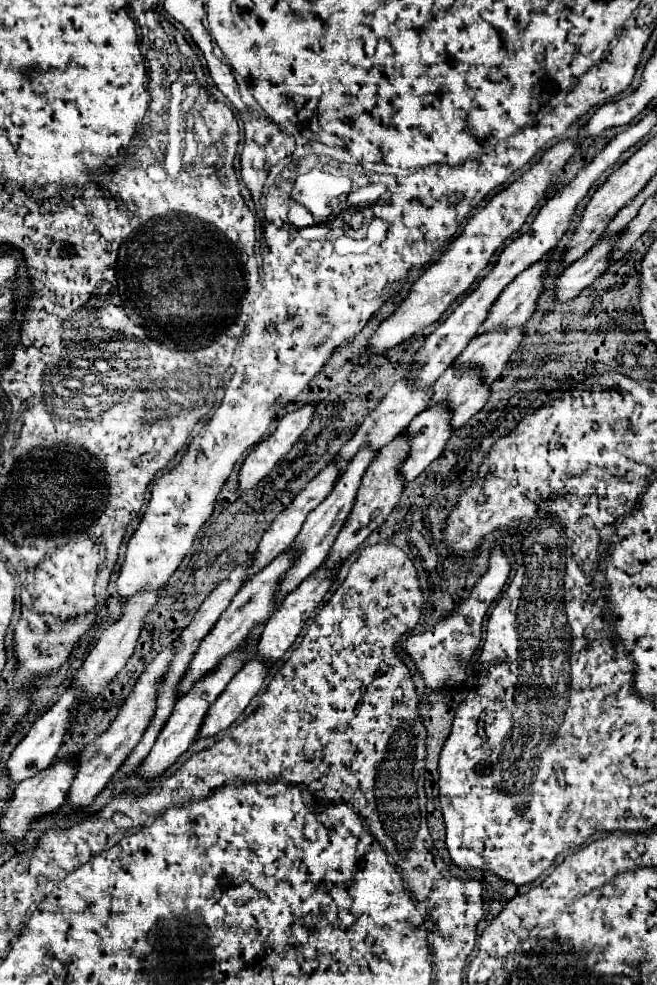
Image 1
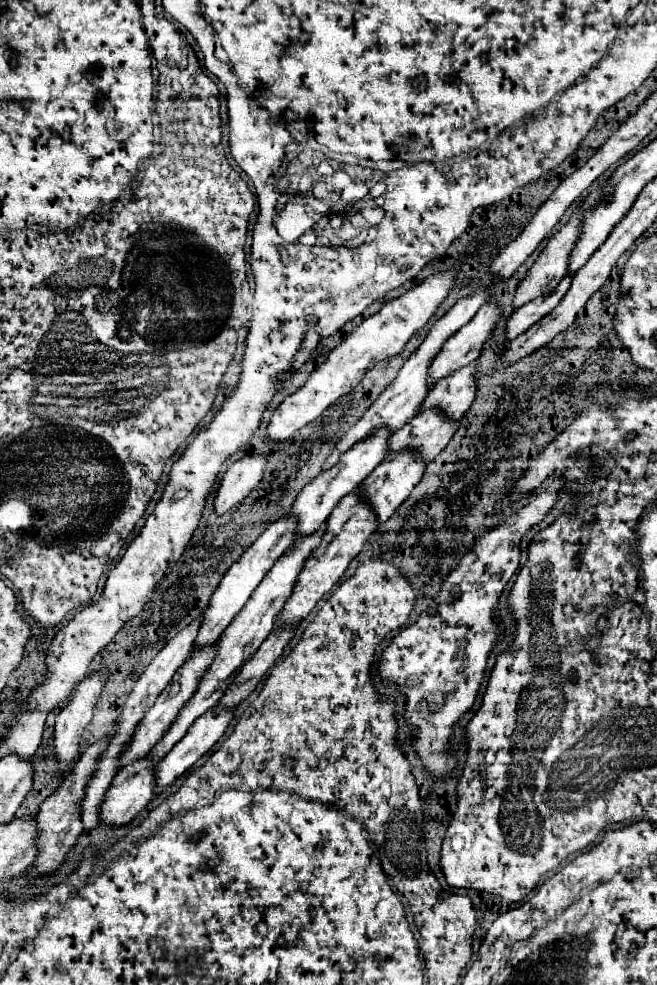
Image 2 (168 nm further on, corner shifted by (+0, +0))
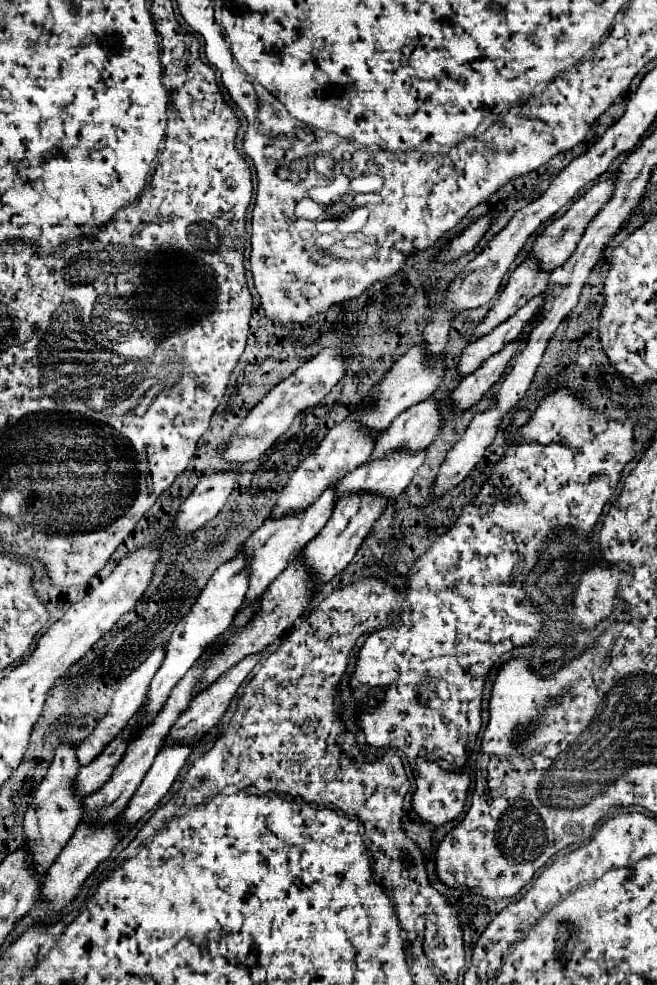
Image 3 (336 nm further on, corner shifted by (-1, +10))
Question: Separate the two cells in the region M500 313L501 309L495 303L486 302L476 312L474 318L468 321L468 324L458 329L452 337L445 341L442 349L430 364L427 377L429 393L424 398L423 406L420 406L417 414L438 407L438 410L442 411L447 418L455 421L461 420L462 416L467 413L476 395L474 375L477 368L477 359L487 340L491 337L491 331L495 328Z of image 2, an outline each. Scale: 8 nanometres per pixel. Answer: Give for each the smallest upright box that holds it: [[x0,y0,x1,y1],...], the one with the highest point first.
[[427,302,501,391],[417,362,477,421]]

